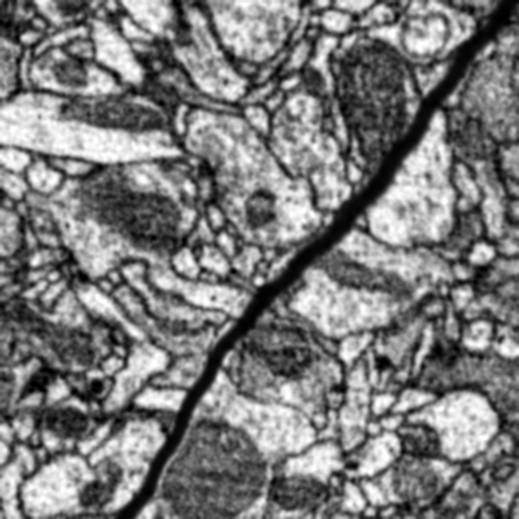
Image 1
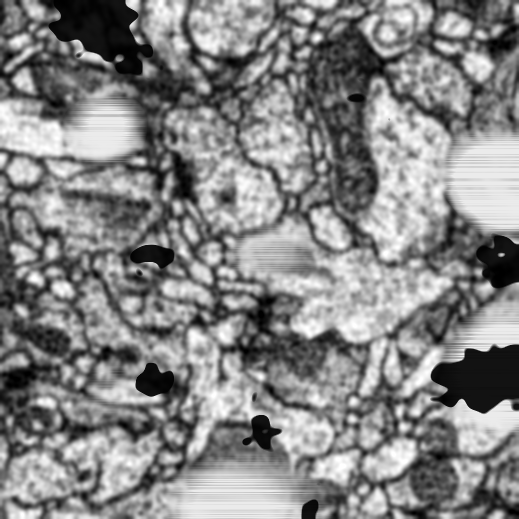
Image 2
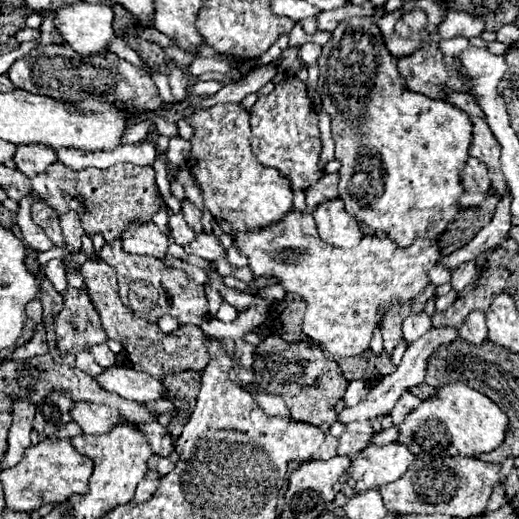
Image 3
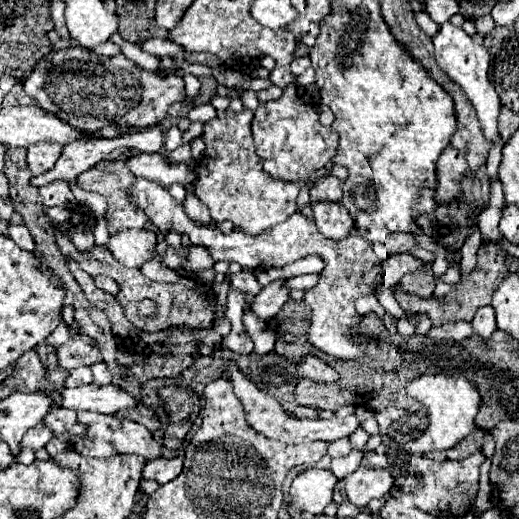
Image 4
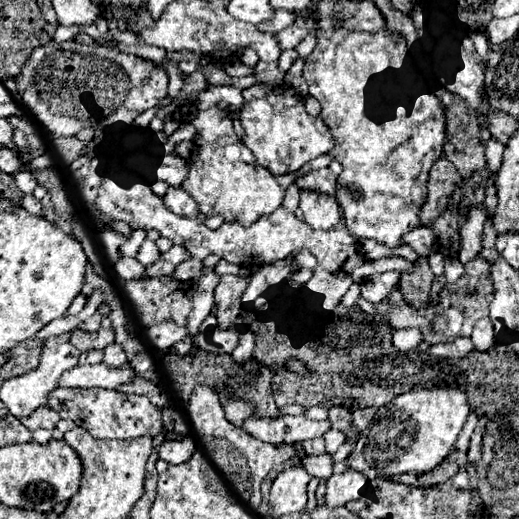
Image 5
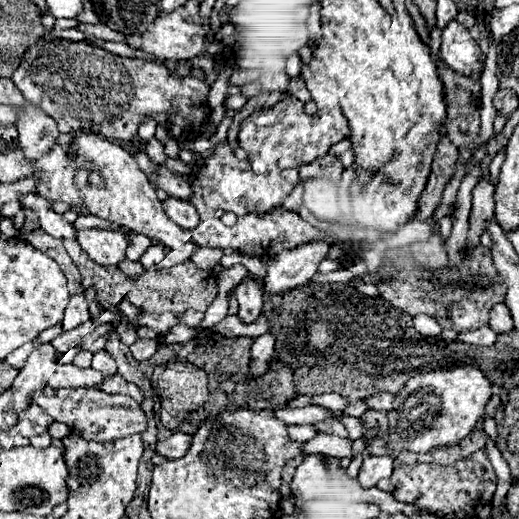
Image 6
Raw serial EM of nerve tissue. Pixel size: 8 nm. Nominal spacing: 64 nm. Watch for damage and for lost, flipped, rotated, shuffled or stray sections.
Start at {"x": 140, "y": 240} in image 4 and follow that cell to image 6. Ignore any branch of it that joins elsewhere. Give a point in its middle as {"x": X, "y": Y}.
{"x": 105, "y": 248}

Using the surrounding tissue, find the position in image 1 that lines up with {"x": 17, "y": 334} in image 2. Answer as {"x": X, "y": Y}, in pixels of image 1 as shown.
{"x": 41, "y": 336}

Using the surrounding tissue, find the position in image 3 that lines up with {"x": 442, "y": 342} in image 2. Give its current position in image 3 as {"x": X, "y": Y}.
{"x": 422, "y": 343}

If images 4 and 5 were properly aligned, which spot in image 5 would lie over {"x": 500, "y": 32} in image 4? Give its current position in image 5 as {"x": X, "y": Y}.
{"x": 500, "y": 45}

